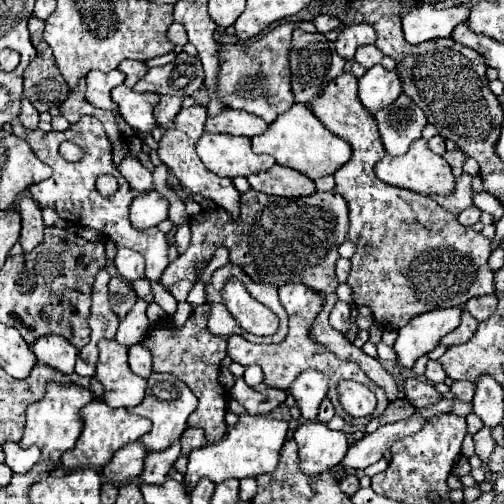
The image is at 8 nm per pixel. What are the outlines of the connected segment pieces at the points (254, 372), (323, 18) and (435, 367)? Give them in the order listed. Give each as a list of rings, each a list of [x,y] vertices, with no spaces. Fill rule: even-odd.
[[[248,366],[246,368],[246,374],[244,374],[244,380],[248,386],[256,386],[256,384],[262,384],[264,382],[264,374],[258,366]]]
[[[318,14],[312,22],[316,24],[316,28],[318,28],[322,34],[326,34],[326,32],[330,32],[330,30],[334,30],[334,28],[340,26],[340,20],[338,20],[336,16],[330,16],[330,14]]]
[[[430,360],[430,362],[428,362],[424,376],[426,376],[426,380],[432,382],[432,384],[438,384],[438,382],[444,382],[444,380],[446,380],[446,372],[442,370],[440,362],[436,362],[436,360]]]

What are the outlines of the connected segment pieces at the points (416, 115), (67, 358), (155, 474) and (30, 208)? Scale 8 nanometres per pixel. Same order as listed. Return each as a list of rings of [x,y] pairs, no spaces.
[[[400,94],[388,108],[374,114],[382,144],[390,156],[402,156],[410,144],[422,136],[426,116],[406,94]]]
[[[42,336],[40,340],[36,340],[36,344],[32,344],[32,350],[34,350],[38,362],[48,364],[62,374],[74,372],[74,362],[76,362],[78,350],[72,348],[72,344],[68,344],[64,338]]]
[[[172,442],[170,448],[164,452],[150,452],[144,458],[144,472],[140,474],[140,482],[144,484],[162,484],[168,476],[168,470],[174,466],[176,458],[180,456],[180,442]]]
[[[24,196],[20,200],[18,208],[20,208],[20,216],[22,216],[20,244],[22,244],[24,252],[32,252],[42,242],[42,232],[44,232],[42,212],[40,212],[40,206],[28,196]]]

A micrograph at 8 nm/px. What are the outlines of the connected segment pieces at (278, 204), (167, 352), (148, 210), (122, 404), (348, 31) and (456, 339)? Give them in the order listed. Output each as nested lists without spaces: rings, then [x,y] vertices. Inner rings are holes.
[[[248,190],[246,194],[242,194],[242,214],[238,220],[232,220],[222,208],[216,208],[200,212],[190,220],[190,224],[192,224],[192,244],[180,258],[170,262],[168,268],[164,270],[162,274],[164,280],[160,278],[160,284],[164,288],[172,286],[178,280],[190,280],[192,284],[198,282],[198,268],[210,262],[218,246],[224,246],[230,252],[230,262],[240,264],[240,268],[254,282],[276,286],[284,286],[288,282],[302,282],[308,288],[322,292],[326,296],[326,302],[310,328],[310,336],[318,344],[326,346],[326,350],[332,352],[334,356],[356,362],[360,370],[366,372],[366,376],[386,392],[386,398],[390,402],[404,398],[404,392],[398,390],[394,376],[376,358],[366,356],[360,348],[352,346],[344,338],[344,334],[336,332],[328,324],[328,314],[338,300],[334,294],[338,286],[338,280],[334,276],[334,266],[336,260],[340,258],[338,246],[346,240],[348,232],[348,210],[344,198],[338,192],[332,190],[332,192],[314,192],[302,198],[282,198]]]
[[[202,304],[194,310],[194,314],[186,320],[186,324],[182,328],[174,328],[170,324],[170,320],[164,320],[162,324],[158,324],[156,328],[152,328],[148,332],[148,336],[142,340],[142,344],[148,346],[154,356],[154,364],[152,364],[154,372],[174,374],[198,398],[198,408],[188,416],[188,426],[204,428],[206,440],[210,444],[218,444],[228,430],[228,426],[224,422],[228,394],[222,388],[222,384],[218,382],[220,360],[226,356],[226,336],[210,334],[208,314],[210,314],[210,304]]]
[[[152,190],[146,194],[138,194],[130,204],[130,220],[136,230],[146,230],[158,226],[162,220],[168,218],[168,200]]]
[[[116,340],[98,342],[98,362],[96,362],[96,380],[104,386],[104,402],[112,408],[132,408],[140,404],[146,390],[146,380],[136,376],[128,366],[128,348]]]
[[[354,24],[340,32],[336,40],[336,50],[344,60],[352,60],[358,46],[374,44],[374,42],[376,42],[376,32],[370,24]]]
[[[462,310],[462,322],[460,322],[460,326],[456,330],[452,330],[448,336],[444,336],[442,344],[446,344],[446,346],[464,344],[464,342],[468,342],[474,336],[476,328],[478,328],[478,320],[472,318],[466,310]]]

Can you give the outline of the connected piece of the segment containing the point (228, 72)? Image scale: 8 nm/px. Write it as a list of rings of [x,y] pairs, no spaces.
[[[294,22],[280,24],[274,30],[266,32],[260,40],[250,44],[218,44],[220,70],[216,94],[226,108],[246,110],[250,114],[260,116],[266,124],[270,124],[294,104],[288,68],[288,50],[294,28]]]

